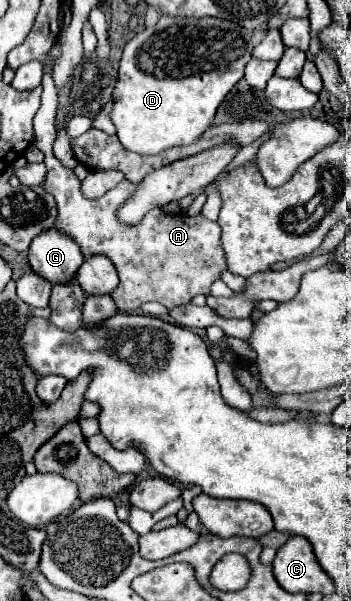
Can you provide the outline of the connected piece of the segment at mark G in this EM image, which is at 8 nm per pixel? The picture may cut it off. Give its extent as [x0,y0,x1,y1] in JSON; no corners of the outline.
[28,229,84,285]

